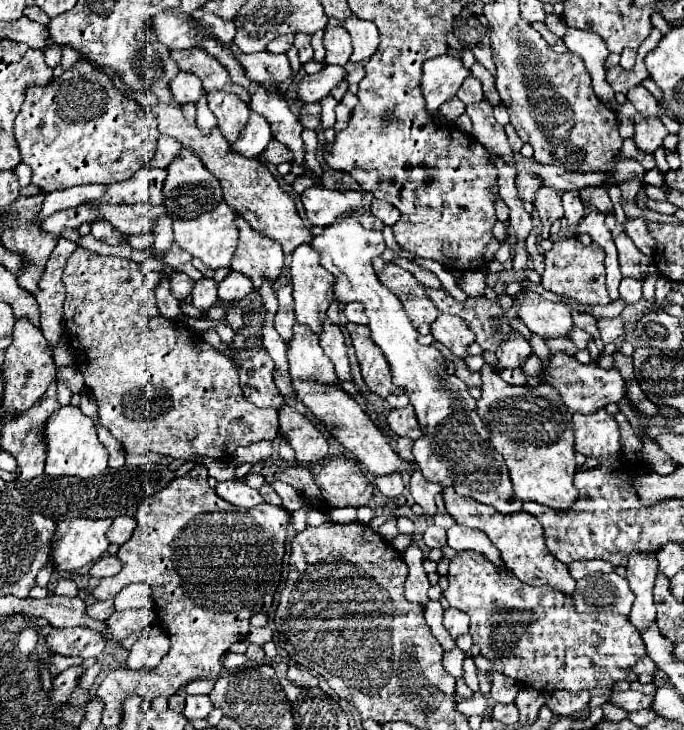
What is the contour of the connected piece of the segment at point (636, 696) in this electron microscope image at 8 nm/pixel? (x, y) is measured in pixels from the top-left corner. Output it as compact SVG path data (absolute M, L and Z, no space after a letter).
M616 690L612 692L612 696L608 698L608 704L616 704L620 708L624 708L626 712L636 712L636 710L644 710L652 704L654 694L642 694L642 692L632 692L632 690Z

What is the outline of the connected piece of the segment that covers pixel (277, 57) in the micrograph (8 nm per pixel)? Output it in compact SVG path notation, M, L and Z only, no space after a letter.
M230 44L236 58L246 70L246 76L260 84L276 84L280 86L294 76L286 54L272 54L272 52L256 52L256 54L242 54L234 44Z

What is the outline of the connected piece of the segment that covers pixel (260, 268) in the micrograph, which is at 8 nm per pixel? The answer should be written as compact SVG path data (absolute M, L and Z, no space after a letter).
M236 216L236 228L240 230L240 238L232 258L232 270L250 276L258 290L264 278L276 280L280 276L284 266L282 248L266 236L258 236L258 232L242 216Z

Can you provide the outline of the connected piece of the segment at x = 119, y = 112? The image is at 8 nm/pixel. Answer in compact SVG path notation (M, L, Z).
M78 60L60 78L50 80L44 86L30 86L20 114L14 120L14 138L18 142L22 162L32 168L32 184L44 192L78 184L114 184L128 180L154 158L158 136L156 116L136 104L130 96L124 96L124 92L114 86L114 80L88 60Z

